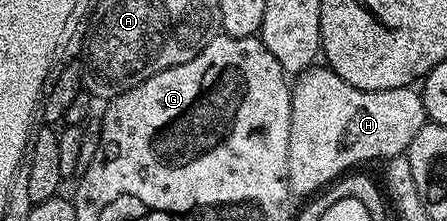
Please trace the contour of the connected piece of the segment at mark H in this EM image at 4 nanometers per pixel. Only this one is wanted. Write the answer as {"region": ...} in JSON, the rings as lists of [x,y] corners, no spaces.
{"region":[[[318,64],[297,75],[290,91],[292,124],[288,136],[288,176],[291,195],[313,195],[351,168],[373,158],[405,155],[416,132],[428,119],[417,89],[405,86],[372,92],[352,88],[336,72]]]}

